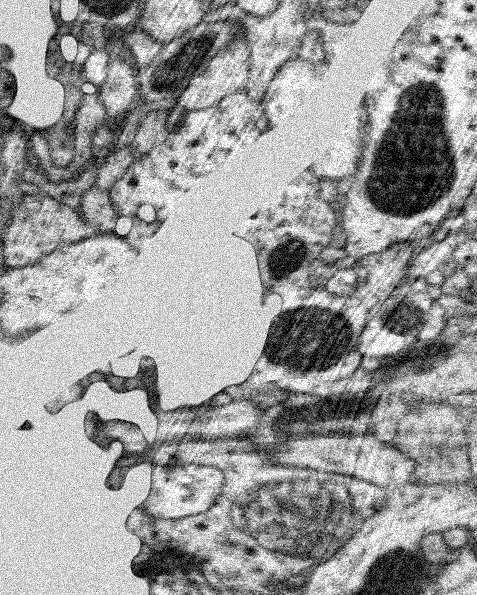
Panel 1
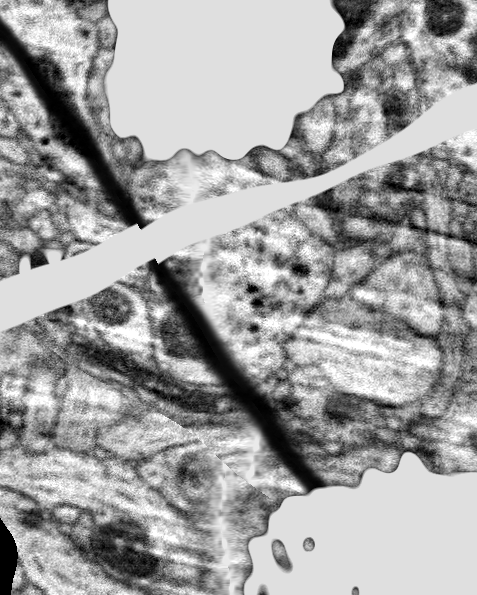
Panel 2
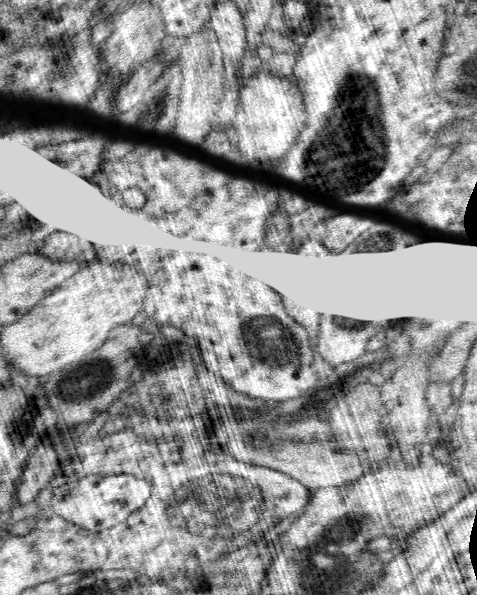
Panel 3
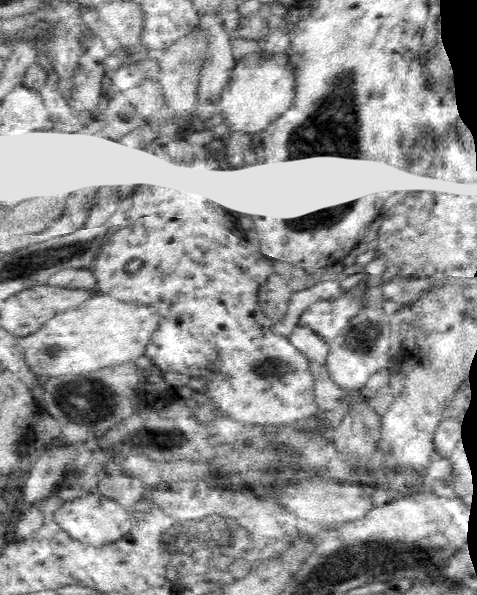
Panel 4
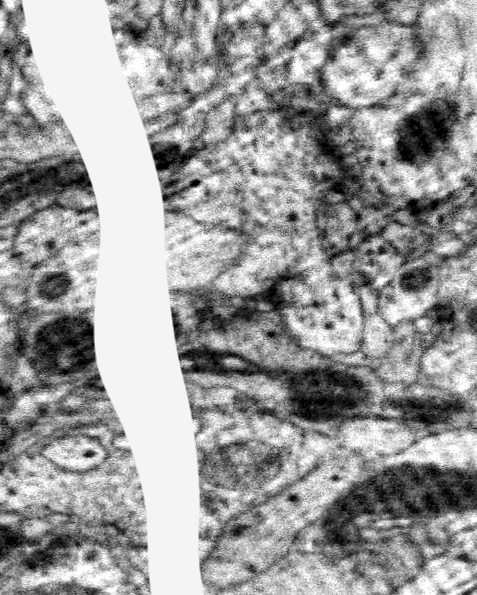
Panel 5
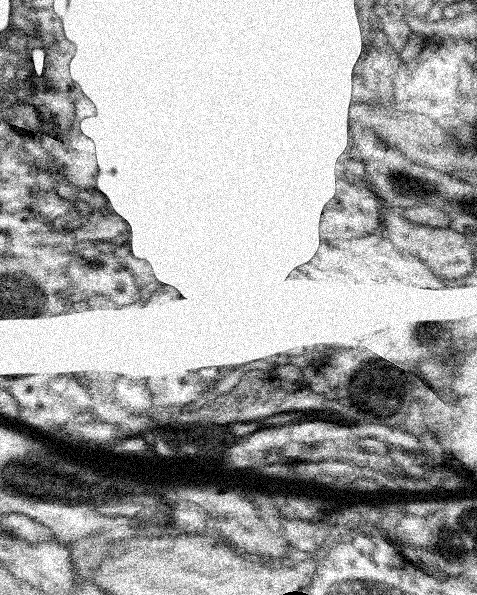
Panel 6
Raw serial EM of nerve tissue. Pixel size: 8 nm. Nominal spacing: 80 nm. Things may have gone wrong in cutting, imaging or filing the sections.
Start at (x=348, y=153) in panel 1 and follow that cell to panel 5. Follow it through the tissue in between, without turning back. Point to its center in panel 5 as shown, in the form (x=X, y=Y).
(x=374, y=61)

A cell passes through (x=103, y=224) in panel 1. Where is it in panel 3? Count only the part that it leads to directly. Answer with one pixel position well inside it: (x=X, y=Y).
(x=66, y=244)

